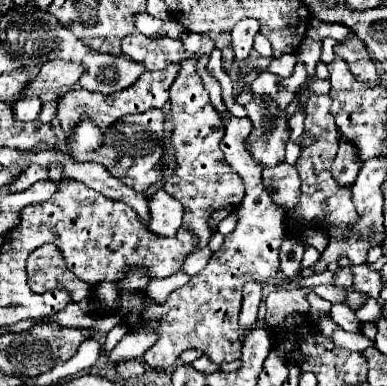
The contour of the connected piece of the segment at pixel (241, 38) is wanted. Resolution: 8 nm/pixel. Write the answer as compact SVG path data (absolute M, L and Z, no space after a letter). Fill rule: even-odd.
M241 19L235 29L231 31L231 39L233 39L233 53L237 61L243 61L249 57L251 49L253 49L253 39L259 33L259 23L257 19Z

